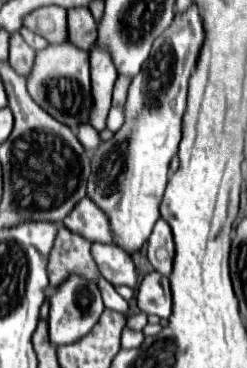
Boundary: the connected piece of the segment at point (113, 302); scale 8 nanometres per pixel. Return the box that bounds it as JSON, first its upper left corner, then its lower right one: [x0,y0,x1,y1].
[98,278,128,314]

